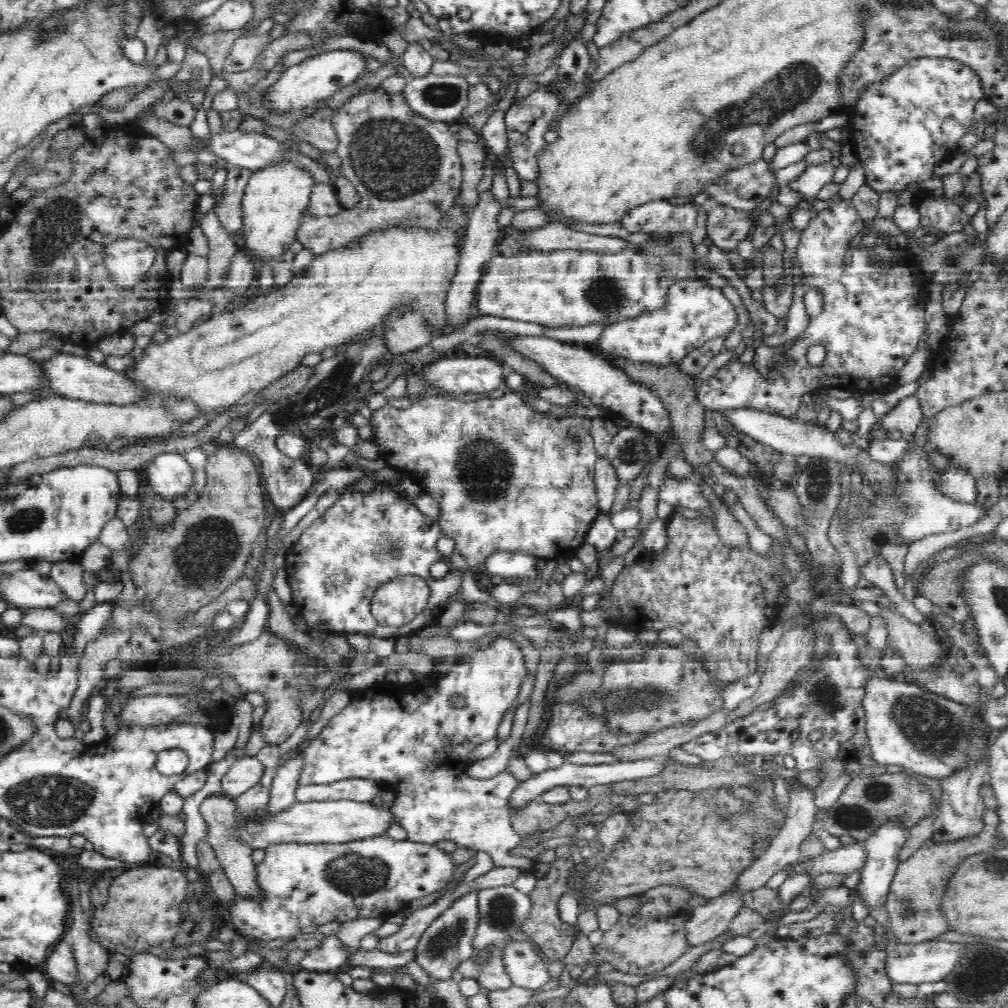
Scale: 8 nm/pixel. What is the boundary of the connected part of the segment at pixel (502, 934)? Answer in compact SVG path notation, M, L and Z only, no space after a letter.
M513 885L483 888L478 891L478 925L475 927L474 938L471 939L471 950L474 959L480 963L476 978L481 988L488 991L508 989L514 985L510 979L509 963L506 954L509 953L512 932L525 932L534 912L534 900L529 894L520 892Z

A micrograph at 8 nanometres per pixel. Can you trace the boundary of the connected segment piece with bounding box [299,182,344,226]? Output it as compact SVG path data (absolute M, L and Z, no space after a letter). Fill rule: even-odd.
M320 182L313 188L309 204L299 218L299 225L302 226L308 217L311 220L320 220L320 218L336 216L343 209L336 198L332 182L331 184Z

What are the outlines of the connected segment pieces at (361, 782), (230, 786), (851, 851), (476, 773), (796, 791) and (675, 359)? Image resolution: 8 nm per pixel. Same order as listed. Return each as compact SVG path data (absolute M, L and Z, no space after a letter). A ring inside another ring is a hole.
M350 777L330 784L297 786L297 802L324 802L354 799L358 802L371 802L378 794L380 784L368 778Z
M256 757L237 758L221 779L222 792L237 797L252 788L262 776L262 764Z
M858 844L845 845L834 849L829 853L818 855L811 863L805 866L805 870L812 874L819 875L825 872L845 873L850 875L853 871L862 868L864 860L864 849Z
M530 700L518 707L509 737L499 743L496 751L490 757L471 763L465 770L468 777L474 778L474 780L488 780L508 769L511 758L515 755L525 736L530 707Z
M787 779L789 784L789 790L791 794L791 805L787 810L787 814L784 820L784 825L779 831L778 835L775 835L771 840L771 845L765 851L765 853L757 860L756 865L752 869L748 869L744 874L741 874L741 886L746 890L753 890L755 887L764 886L776 872L780 872L784 866L791 863L796 863L801 858L800 846L802 842L806 840L813 830L814 812L817 810L817 806L814 804L814 795L812 791L806 791L800 789L800 786L796 784L796 779Z
M701 277L678 280L668 289L668 306L656 312L644 312L637 320L609 326L595 346L600 351L638 362L676 364L706 340L729 334L736 326L736 319L736 311L721 289L710 286Z

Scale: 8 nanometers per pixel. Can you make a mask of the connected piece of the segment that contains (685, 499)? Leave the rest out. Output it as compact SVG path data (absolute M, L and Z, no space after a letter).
M668 476L662 481L659 490L659 501L666 502L674 508L685 507L695 511L703 512L703 515L713 514L711 506L701 493L698 484L684 477Z

